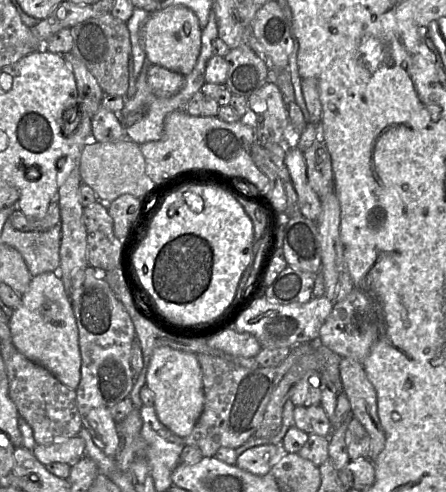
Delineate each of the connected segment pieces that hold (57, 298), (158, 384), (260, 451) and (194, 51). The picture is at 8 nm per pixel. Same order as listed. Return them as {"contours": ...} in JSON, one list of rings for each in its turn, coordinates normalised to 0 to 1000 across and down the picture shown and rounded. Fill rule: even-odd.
{"contours":[[[[130,553],[74,561],[45,620],[20,644],[27,695],[58,728],[99,746],[139,780],[170,793],[182,768],[175,669],[157,606]]],[[[377,703],[350,707],[334,738],[325,785],[343,799],[357,856],[406,890],[422,886],[457,827],[453,756],[439,720]]],[[[592,902],[570,907],[540,921],[529,937],[529,947],[565,963],[590,967],[605,959],[612,945],[632,927],[637,917],[630,904]]],[[[406,10],[381,12],[336,24],[336,33],[316,59],[316,77],[327,120],[341,132],[419,154],[435,140],[451,104],[453,59],[444,35],[430,20]]]]}

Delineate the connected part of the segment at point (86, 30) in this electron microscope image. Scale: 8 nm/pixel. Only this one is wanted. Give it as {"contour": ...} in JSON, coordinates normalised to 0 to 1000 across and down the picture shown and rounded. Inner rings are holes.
{"contour":[[[247,24],[188,41],[161,59],[161,108],[202,142],[235,191],[280,197],[289,177],[289,124],[296,110],[291,65],[283,45],[258,37]]]}

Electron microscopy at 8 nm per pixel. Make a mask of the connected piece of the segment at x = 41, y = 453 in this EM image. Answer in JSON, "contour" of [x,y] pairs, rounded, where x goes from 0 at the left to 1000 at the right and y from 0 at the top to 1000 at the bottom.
{"contour":[[[170,884],[146,896],[110,904],[81,900],[70,917],[85,937],[101,947],[123,939],[159,945],[191,925],[191,898],[179,884]]]}

